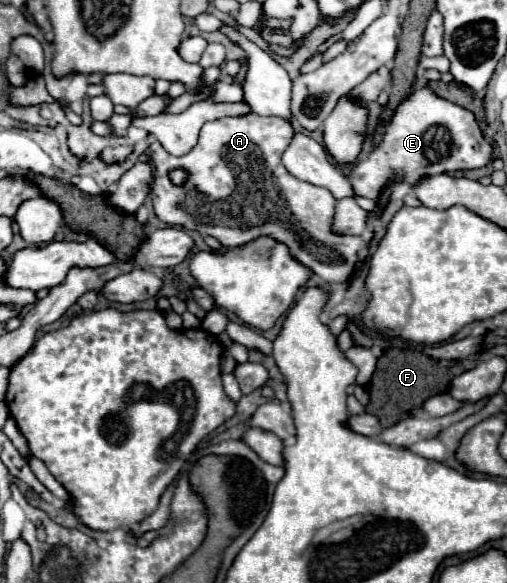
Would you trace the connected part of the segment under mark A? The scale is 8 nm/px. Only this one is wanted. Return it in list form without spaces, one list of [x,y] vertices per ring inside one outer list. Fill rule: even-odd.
[[[246,114],[238,118],[218,118],[206,122],[200,130],[198,144],[184,156],[176,158],[164,150],[158,140],[150,144],[150,156],[154,166],[152,180],[152,204],[156,216],[168,226],[180,226],[188,230],[196,230],[208,236],[214,236],[222,246],[242,246],[242,242],[250,242],[250,238],[258,238],[262,234],[274,234],[274,238],[282,238],[294,250],[294,256],[304,266],[310,266],[314,274],[324,278],[330,284],[346,282],[354,270],[356,260],[364,256],[366,244],[360,236],[338,236],[330,230],[330,218],[334,216],[336,198],[330,190],[302,182],[294,178],[280,162],[282,152],[292,142],[294,130],[282,118],[268,118],[258,114]],[[170,170],[184,170],[188,176],[184,184],[176,186],[170,182]]]

